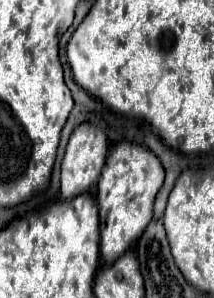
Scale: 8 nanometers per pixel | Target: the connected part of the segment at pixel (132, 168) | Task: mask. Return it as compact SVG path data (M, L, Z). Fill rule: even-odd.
M122 141L110 149L96 191L102 235L100 255L108 265L114 263L122 253L132 249L140 235L144 233L148 221L152 219L154 197L160 191L162 183L164 183L162 163L158 163L158 157L152 151L146 151L146 147Z

